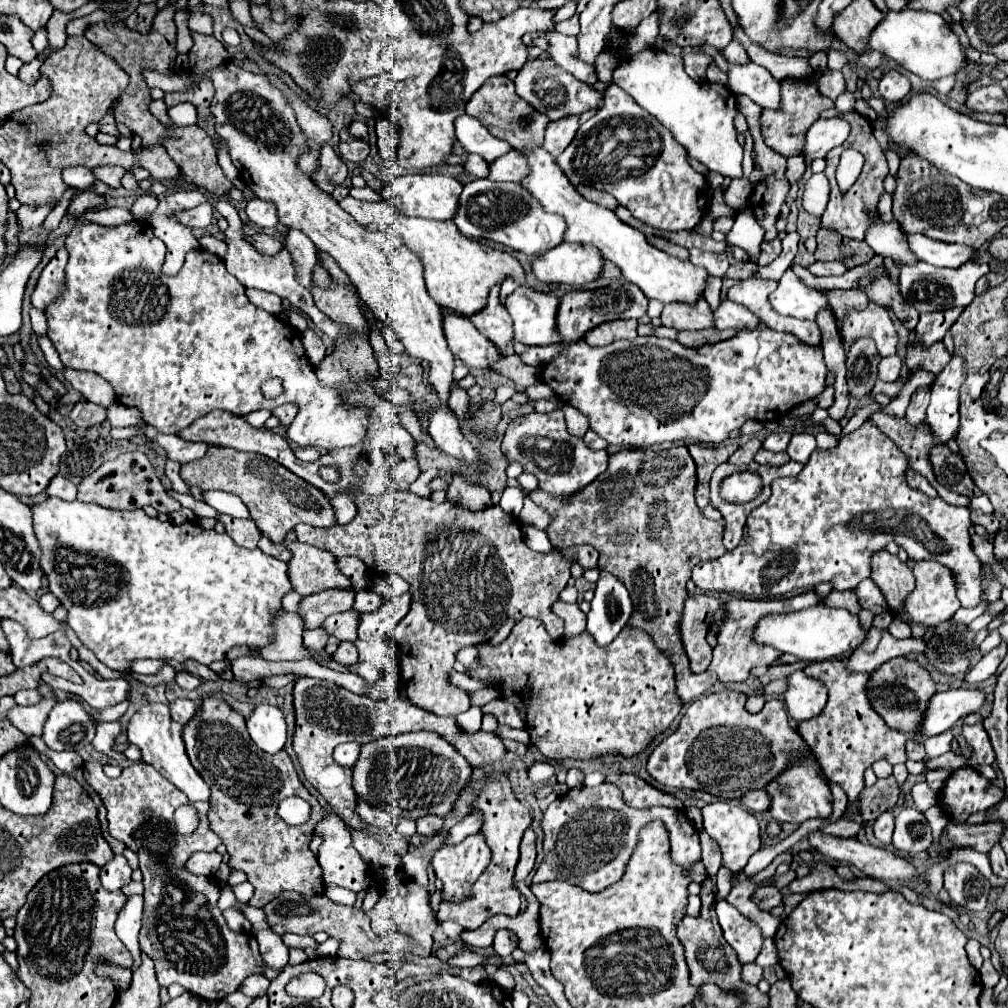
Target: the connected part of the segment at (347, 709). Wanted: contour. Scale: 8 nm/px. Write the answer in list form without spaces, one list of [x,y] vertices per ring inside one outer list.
[[[300,676],[294,684],[294,710],[296,710],[296,728],[294,728],[294,752],[300,760],[302,772],[306,776],[306,780],[326,798],[326,802],[334,808],[334,812],[344,820],[346,826],[350,828],[360,828],[360,830],[368,830],[368,824],[364,820],[360,820],[360,816],[356,816],[356,794],[352,790],[352,780],[344,780],[346,776],[342,776],[342,780],[328,780],[328,764],[332,758],[332,750],[342,744],[342,742],[356,742],[356,744],[368,744],[374,742],[378,738],[384,736],[392,736],[392,734],[402,734],[402,732],[414,732],[414,730],[434,730],[438,734],[442,734],[446,740],[450,740],[456,750],[472,764],[472,766],[492,766],[494,762],[502,760],[504,754],[508,752],[502,738],[496,734],[486,734],[486,732],[476,732],[474,736],[464,736],[460,734],[460,728],[456,726],[454,718],[444,718],[444,716],[436,716],[434,712],[424,712],[424,708],[416,708],[410,702],[402,702],[402,700],[372,700],[366,696],[358,696],[348,692],[342,686],[336,686],[334,682],[328,680],[318,680],[318,678],[308,678],[308,676]]]

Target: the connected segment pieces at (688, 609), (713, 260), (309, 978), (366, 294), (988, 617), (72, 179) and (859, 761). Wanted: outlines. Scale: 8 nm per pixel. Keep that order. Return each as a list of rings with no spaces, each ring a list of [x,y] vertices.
[[[708,592],[688,596],[684,602],[682,620],[678,626],[680,626],[680,638],[684,644],[686,656],[690,660],[690,670],[694,674],[704,672],[712,660],[712,648],[706,642],[706,634],[708,634],[712,616],[718,608],[720,608],[720,602]]]
[[[698,248],[690,250],[690,262],[708,270],[710,276],[724,276],[728,270],[726,252],[702,252]]]
[[[308,972],[308,974],[300,974],[298,978],[294,978],[288,984],[288,994],[290,996],[300,996],[300,998],[318,998],[324,992],[324,978]]]
[[[226,62],[210,72],[216,94],[212,114],[216,132],[226,140],[230,158],[238,168],[246,186],[268,200],[278,210],[280,224],[302,230],[316,248],[328,252],[358,288],[360,298],[372,308],[376,318],[388,324],[402,340],[406,354],[422,358],[430,366],[430,384],[442,402],[448,400],[454,382],[454,356],[448,352],[444,328],[440,324],[440,306],[428,296],[422,278],[422,264],[398,236],[384,232],[368,232],[334,198],[324,194],[304,172],[296,168],[304,144],[304,134],[296,124],[292,104],[284,100],[284,92],[276,92],[264,74],[252,74],[240,66]]]
[[[988,612],[984,613],[980,617],[976,618],[975,620],[972,621],[972,623],[967,625],[967,630],[968,631],[973,631],[973,632],[978,632],[984,628],[987,627],[987,625],[996,619],[999,615],[1002,615],[1004,612],[1001,612],[1000,614],[993,615]]]
[[[74,166],[74,168],[68,168],[64,170],[64,182],[68,182],[72,188],[78,188],[78,190],[88,190],[94,186],[96,178],[92,174],[90,168],[84,168],[84,166]]]
[[[824,660],[808,664],[804,674],[820,680],[824,688],[828,688],[828,704],[820,716],[798,724],[798,732],[804,736],[814,760],[822,768],[822,774],[830,782],[840,784],[846,792],[848,806],[842,818],[850,820],[860,810],[860,790],[866,788],[864,772],[878,760],[888,760],[890,764],[906,762],[906,736],[894,728],[888,728],[888,724],[884,724],[880,714],[872,708],[866,694],[866,684],[872,676],[870,672],[852,672],[844,660]]]

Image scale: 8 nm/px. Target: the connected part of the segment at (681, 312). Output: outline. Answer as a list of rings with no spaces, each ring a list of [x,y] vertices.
[[[700,298],[696,304],[664,304],[660,320],[664,326],[678,330],[702,330],[714,326],[712,310],[704,298]]]

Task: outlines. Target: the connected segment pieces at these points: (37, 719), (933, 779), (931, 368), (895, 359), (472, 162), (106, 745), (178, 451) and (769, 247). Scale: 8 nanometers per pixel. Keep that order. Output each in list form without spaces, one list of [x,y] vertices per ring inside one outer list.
[[[42,698],[38,704],[34,706],[16,706],[8,712],[8,718],[10,722],[20,730],[24,732],[26,736],[36,736],[36,738],[42,738],[40,732],[42,732],[42,726],[44,726],[44,720],[46,720],[46,714],[50,712],[50,708],[56,704],[54,698]]]
[[[932,770],[932,772],[926,774],[926,784],[928,784],[934,792],[938,792],[938,790],[944,786],[944,782],[946,782],[948,776],[950,776],[950,772],[944,772],[944,770]]]
[[[912,334],[910,336],[910,342],[908,342],[908,354],[906,354],[906,366],[910,370],[914,368],[922,368],[922,370],[928,370],[928,372],[942,372],[944,366],[948,364],[952,356],[948,354],[948,350],[944,348],[942,342],[936,342],[928,348],[920,348],[920,344],[916,344],[916,336]]]
[[[890,356],[890,358],[882,358],[878,364],[878,378],[884,382],[894,382],[898,380],[902,370],[902,360],[900,356]]]
[[[472,154],[472,156],[468,156],[468,160],[464,162],[464,170],[468,172],[468,174],[472,174],[472,176],[476,176],[476,178],[486,178],[488,174],[488,162],[486,160],[480,160],[480,156],[476,156],[476,154]]]
[[[100,722],[96,726],[96,736],[92,740],[92,746],[106,754],[106,756],[114,756],[114,738],[120,732],[120,724],[118,722]]]
[[[140,422],[140,426],[144,428],[146,438],[150,442],[158,442],[166,450],[168,458],[174,460],[174,462],[178,462],[180,466],[184,466],[184,464],[188,464],[188,462],[192,462],[196,458],[202,458],[204,452],[206,452],[206,448],[208,448],[202,442],[186,442],[186,440],[182,440],[178,436],[172,436],[172,434],[160,434],[160,432],[156,432],[156,428],[146,426],[142,422]]]
[[[772,240],[772,242],[762,242],[762,252],[758,258],[758,266],[768,266],[772,264],[772,260],[776,260],[776,256],[780,254],[780,240]]]

